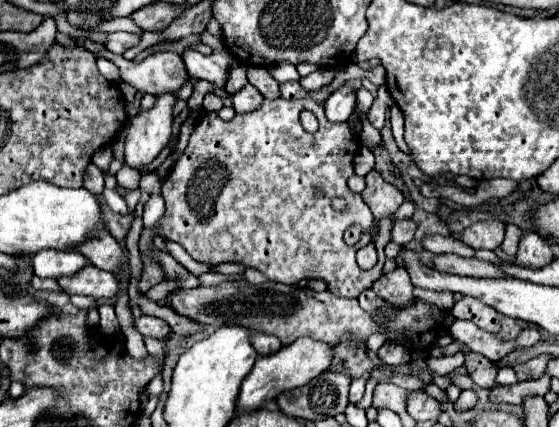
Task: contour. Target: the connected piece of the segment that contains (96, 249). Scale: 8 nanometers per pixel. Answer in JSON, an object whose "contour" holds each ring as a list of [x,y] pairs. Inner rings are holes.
{"contour":[[[102,230],[96,240],[88,240],[78,248],[90,264],[94,264],[100,270],[110,270],[110,272],[120,272],[124,266],[124,248],[110,236],[108,230]]]}

